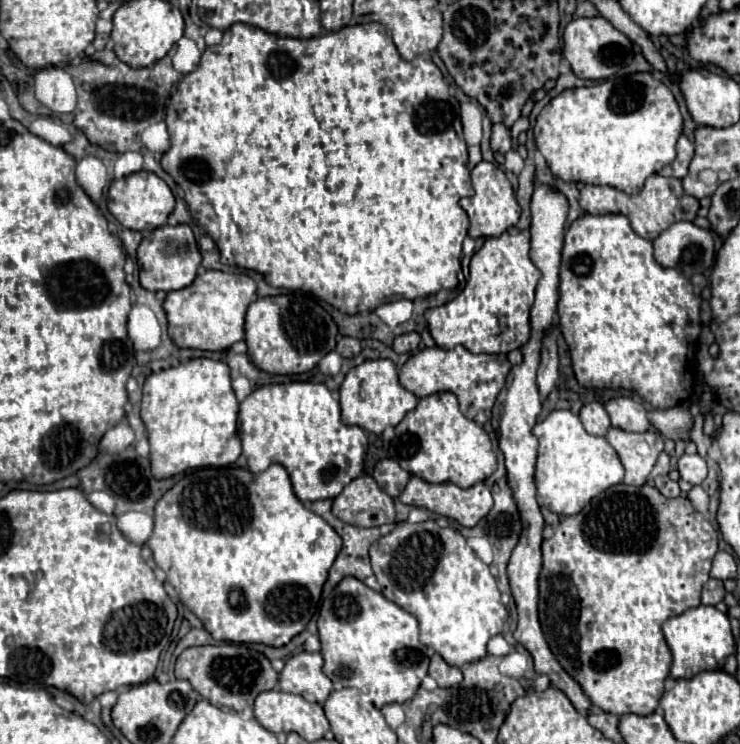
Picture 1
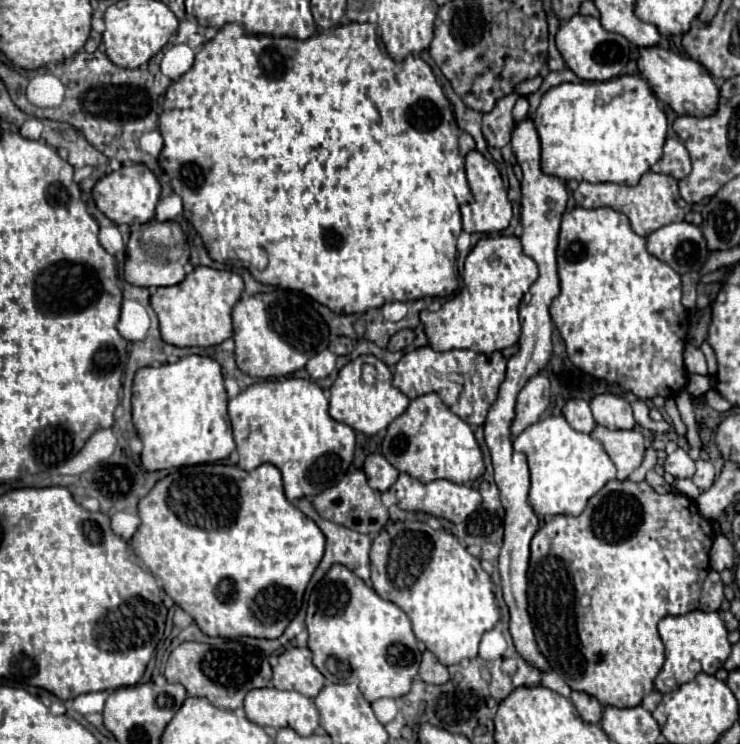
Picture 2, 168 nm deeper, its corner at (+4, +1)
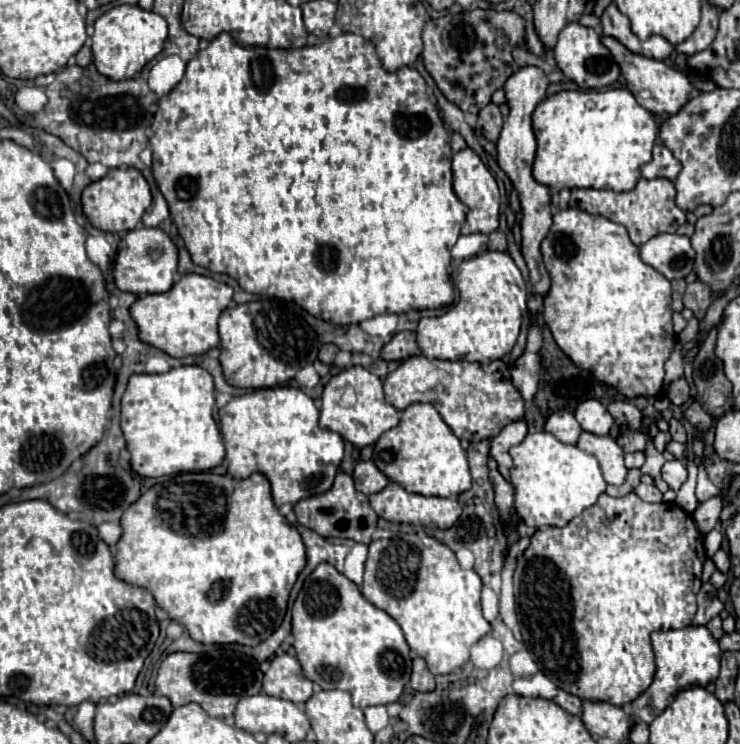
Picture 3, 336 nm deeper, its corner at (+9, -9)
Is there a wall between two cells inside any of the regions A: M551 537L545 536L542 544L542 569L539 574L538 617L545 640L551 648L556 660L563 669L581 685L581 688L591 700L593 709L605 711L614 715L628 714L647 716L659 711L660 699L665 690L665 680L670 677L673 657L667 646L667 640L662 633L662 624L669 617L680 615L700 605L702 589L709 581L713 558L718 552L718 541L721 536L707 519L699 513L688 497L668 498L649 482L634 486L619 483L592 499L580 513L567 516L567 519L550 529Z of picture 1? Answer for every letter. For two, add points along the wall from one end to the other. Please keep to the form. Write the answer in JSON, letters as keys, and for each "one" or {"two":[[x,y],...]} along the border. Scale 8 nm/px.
{"A":"one"}

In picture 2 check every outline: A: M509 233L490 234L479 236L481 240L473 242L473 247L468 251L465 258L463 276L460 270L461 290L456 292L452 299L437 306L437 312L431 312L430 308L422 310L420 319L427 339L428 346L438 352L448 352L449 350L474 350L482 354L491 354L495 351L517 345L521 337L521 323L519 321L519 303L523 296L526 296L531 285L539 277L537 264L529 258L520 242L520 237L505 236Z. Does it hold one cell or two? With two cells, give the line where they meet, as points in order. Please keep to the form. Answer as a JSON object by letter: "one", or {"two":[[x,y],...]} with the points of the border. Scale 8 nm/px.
{"A":"one"}

